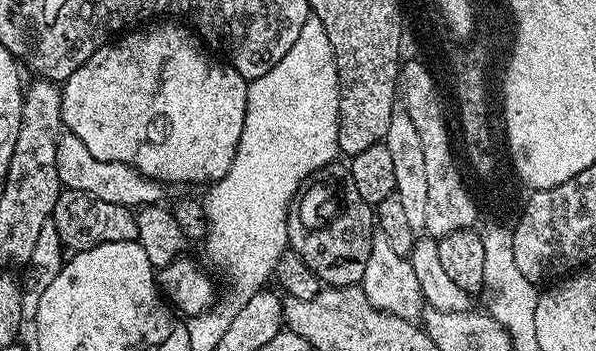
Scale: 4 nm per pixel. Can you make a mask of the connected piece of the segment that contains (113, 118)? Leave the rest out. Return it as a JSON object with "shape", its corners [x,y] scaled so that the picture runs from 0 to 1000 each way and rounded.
{"shape":[[[279,54],[260,71],[265,74],[260,77],[258,94],[225,94],[232,88],[218,88],[203,111],[198,111],[206,111],[206,117],[193,114],[190,123],[168,131],[154,157],[154,168],[148,168],[139,185],[128,191],[128,202],[121,202],[117,222],[102,245],[104,353],[116,376],[124,379],[134,396],[134,407],[141,407],[141,419],[148,419],[148,430],[154,430],[154,442],[161,442],[161,453],[169,459],[208,464],[215,476],[221,476],[228,487],[235,487],[242,499],[273,521],[309,521],[331,533],[337,516],[346,516],[344,521],[362,519],[383,487],[383,476],[389,476],[389,453],[399,439],[403,385],[409,373],[416,234],[411,219],[403,217],[398,202],[378,182],[372,182],[374,188],[357,185],[352,177],[354,154],[341,137],[334,108],[310,68]]]}

